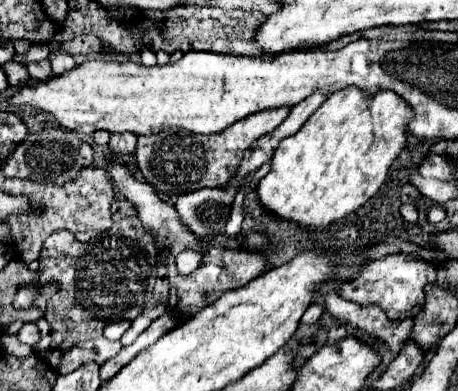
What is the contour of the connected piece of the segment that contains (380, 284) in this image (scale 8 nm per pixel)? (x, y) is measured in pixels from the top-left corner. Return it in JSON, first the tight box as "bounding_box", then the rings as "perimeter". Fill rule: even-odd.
{"bounding_box":[337,254,435,320],"perimeter":[[[391,254],[379,260],[367,260],[361,266],[361,274],[355,280],[339,282],[337,292],[345,300],[353,300],[357,304],[379,304],[389,320],[405,320],[413,318],[423,306],[423,288],[425,284],[435,282],[435,266],[427,260],[405,256],[405,254]]]}

